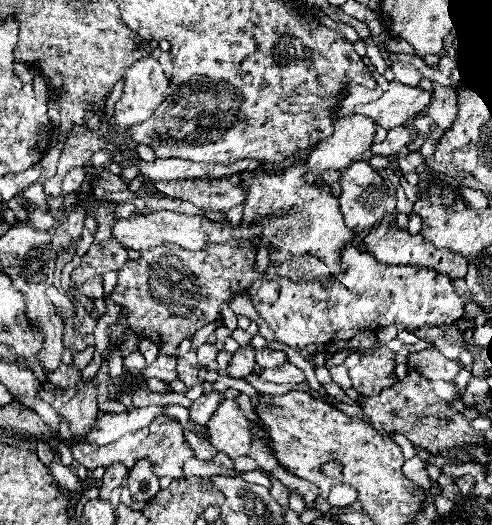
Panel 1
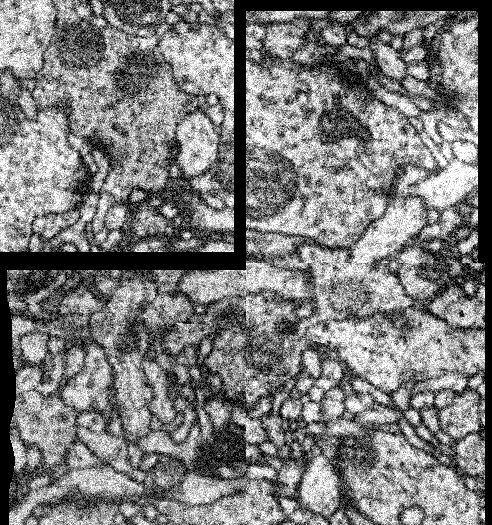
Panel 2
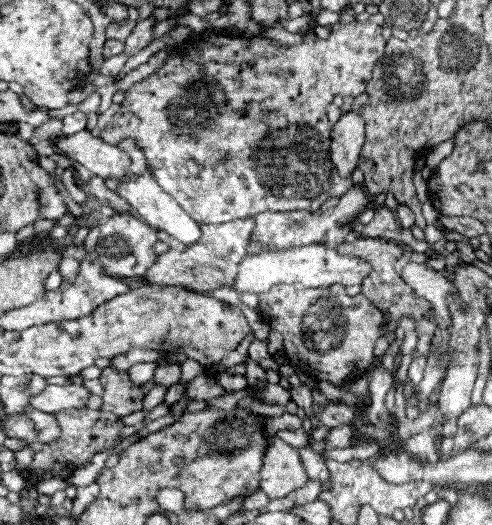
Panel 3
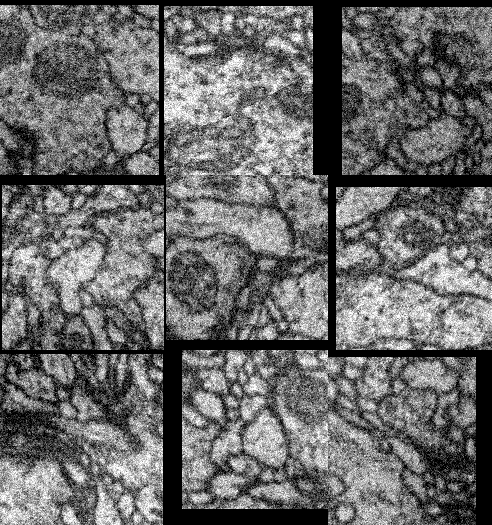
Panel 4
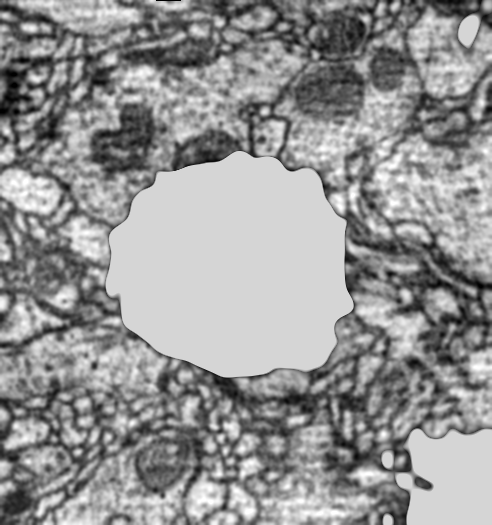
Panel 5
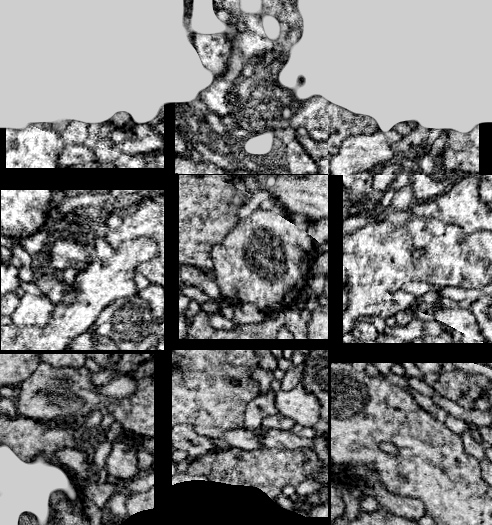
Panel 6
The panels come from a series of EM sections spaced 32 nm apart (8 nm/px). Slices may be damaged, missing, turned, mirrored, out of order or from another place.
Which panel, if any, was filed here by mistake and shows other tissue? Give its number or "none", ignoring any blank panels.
none

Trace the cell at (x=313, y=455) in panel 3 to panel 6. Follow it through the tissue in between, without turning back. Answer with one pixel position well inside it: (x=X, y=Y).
(x=262, y=407)

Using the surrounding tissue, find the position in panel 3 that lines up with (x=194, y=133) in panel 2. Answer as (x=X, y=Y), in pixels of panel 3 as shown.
(x=350, y=137)

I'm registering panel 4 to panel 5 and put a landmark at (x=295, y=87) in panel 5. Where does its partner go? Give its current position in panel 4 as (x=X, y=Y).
(x=105, y=69)

